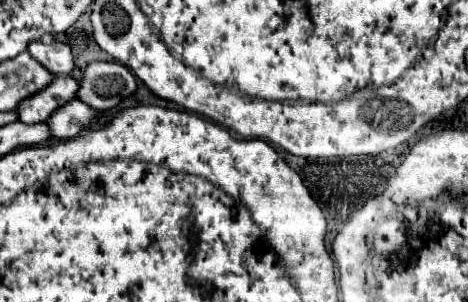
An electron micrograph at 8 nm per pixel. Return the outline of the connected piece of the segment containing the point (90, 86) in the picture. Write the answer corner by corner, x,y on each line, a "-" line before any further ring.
92,62
86,66
86,70
82,72
82,78
78,82
80,82
80,88
76,92
76,98
94,110
110,110
124,96
130,96
136,90
136,78
128,72
126,66
122,66
118,62

